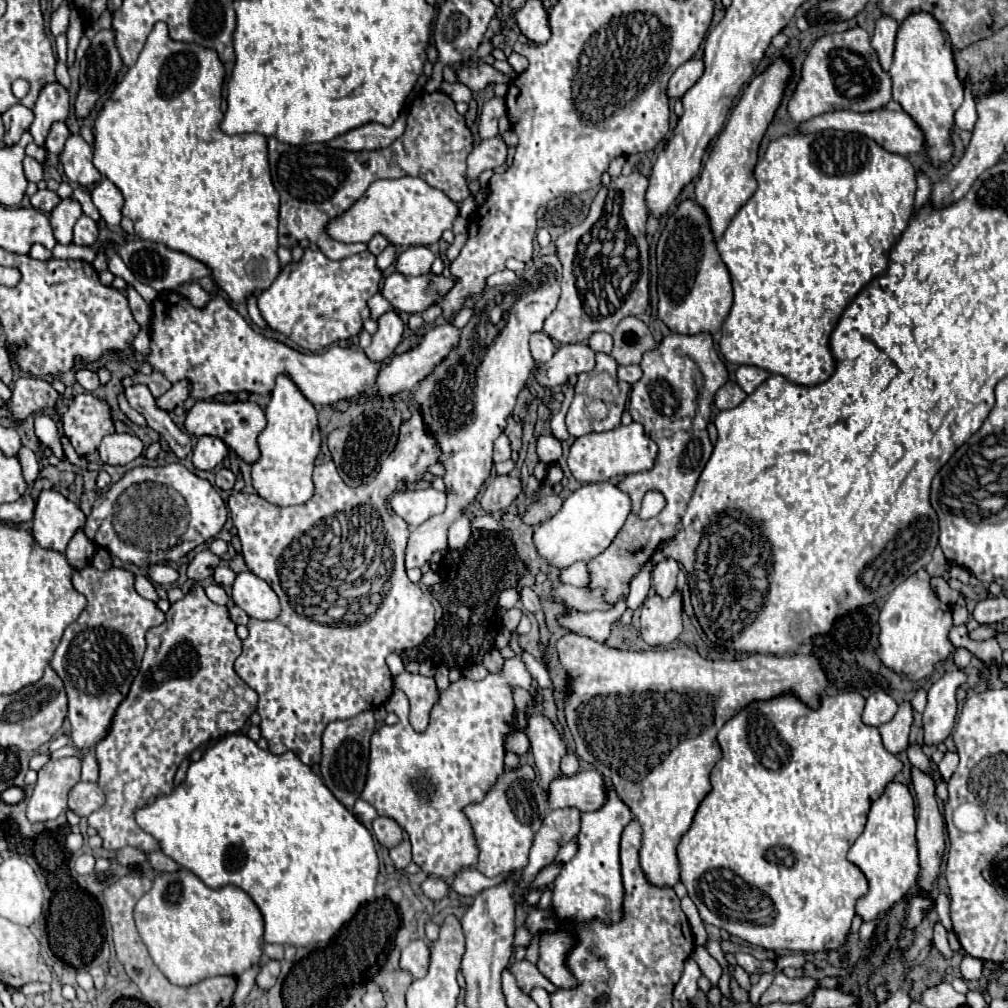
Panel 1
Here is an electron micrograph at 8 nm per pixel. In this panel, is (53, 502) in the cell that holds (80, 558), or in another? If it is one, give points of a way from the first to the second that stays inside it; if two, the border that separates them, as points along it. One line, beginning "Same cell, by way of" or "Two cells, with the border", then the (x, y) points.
Two cells, with the border (64, 554), (67, 545), (71, 542), (71, 539), (73, 538), (73, 535), (75, 535), (75, 533), (80, 528), (84, 528)

